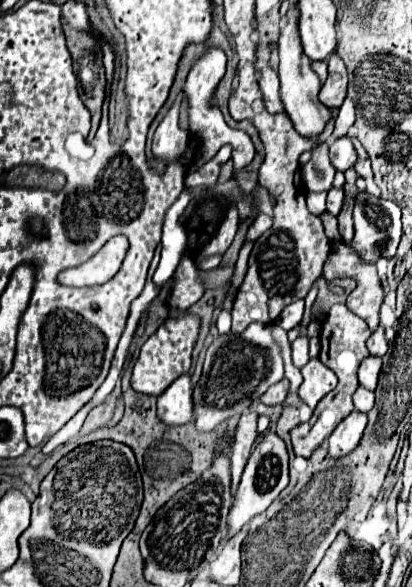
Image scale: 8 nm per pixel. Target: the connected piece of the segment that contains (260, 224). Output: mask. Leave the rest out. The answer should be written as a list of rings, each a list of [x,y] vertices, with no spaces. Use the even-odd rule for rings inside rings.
[[[260,213],[260,215],[258,215],[258,219],[254,219],[254,223],[250,225],[250,229],[248,229],[248,233],[246,233],[244,243],[246,243],[246,241],[256,241],[256,239],[258,239],[260,235],[264,235],[270,227],[272,227],[272,219],[270,219],[268,215]]]

